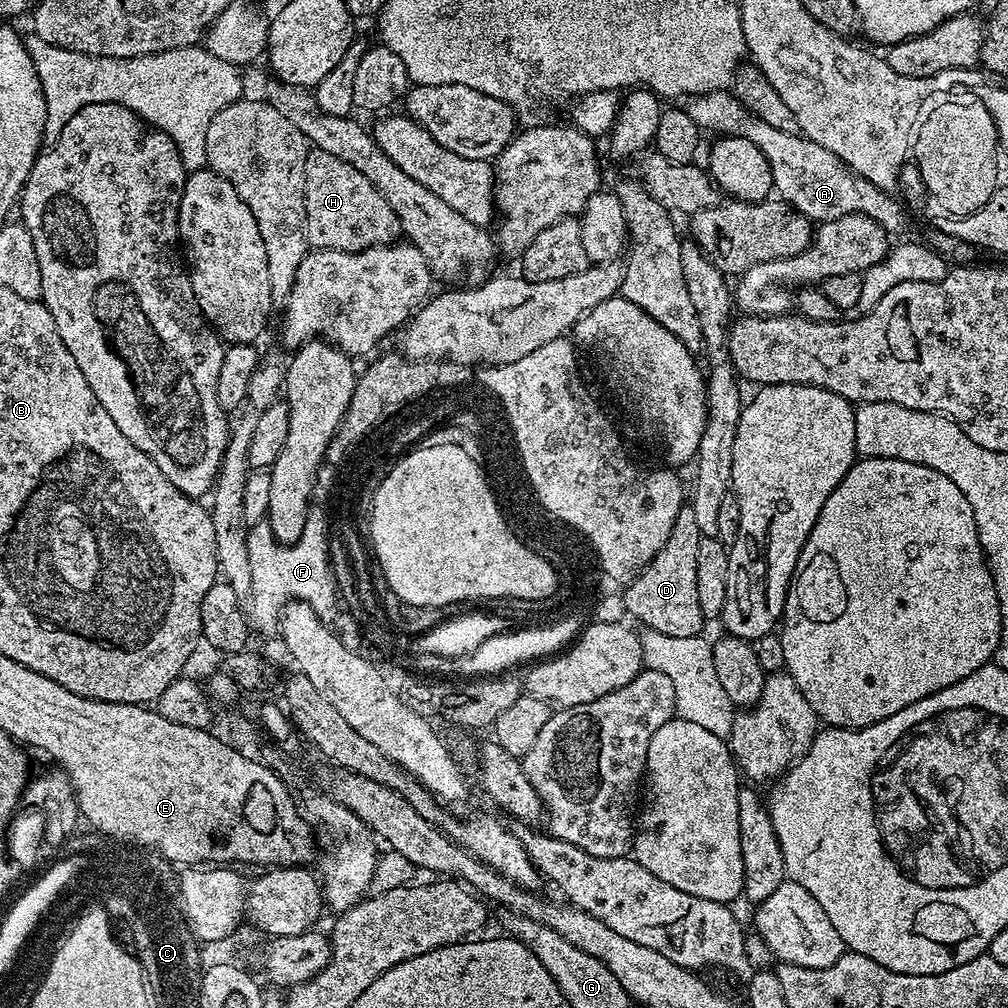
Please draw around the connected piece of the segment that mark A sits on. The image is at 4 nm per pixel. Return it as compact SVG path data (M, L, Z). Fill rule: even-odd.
M731 91L707 92L701 96L690 96L686 100L686 111L702 130L725 132L725 137L754 142L772 164L774 192L785 204L791 204L813 222L838 220L850 214L862 214L874 218L889 234L900 232L908 224L904 208L892 197L891 191L879 188L862 178L842 163L826 146L804 139L794 132L774 130L766 122L747 111L740 99Z

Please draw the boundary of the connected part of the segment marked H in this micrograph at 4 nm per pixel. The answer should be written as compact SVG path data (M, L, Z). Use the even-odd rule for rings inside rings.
M312 148L306 158L306 222L308 223L308 243L316 250L329 248L339 252L361 252L367 248L376 248L380 244L393 243L401 235L400 219L396 217L394 210L386 202L386 198L382 198L382 194L378 194L375 186L361 172L354 170L354 166L342 162L342 158L334 158L334 154L326 154L326 150L318 150L317 148Z

